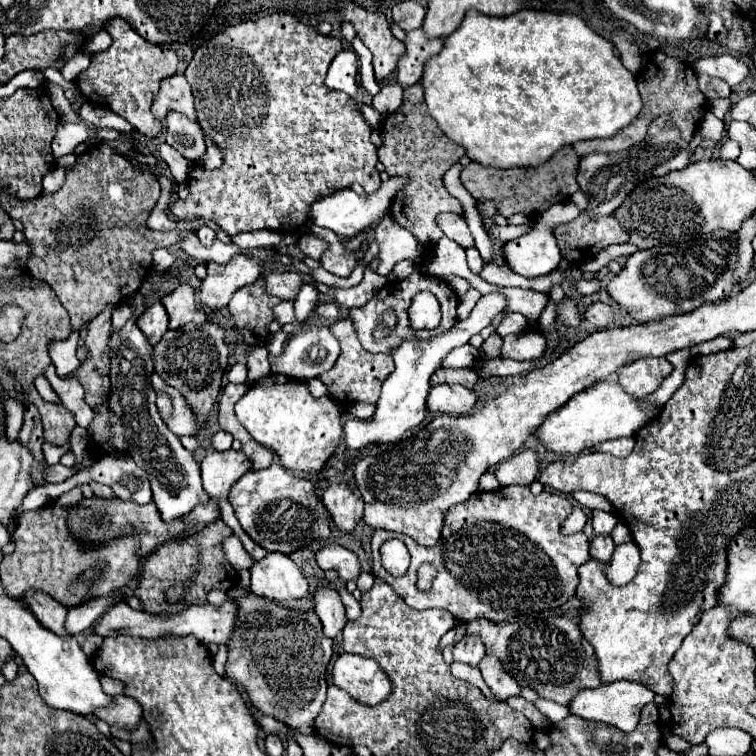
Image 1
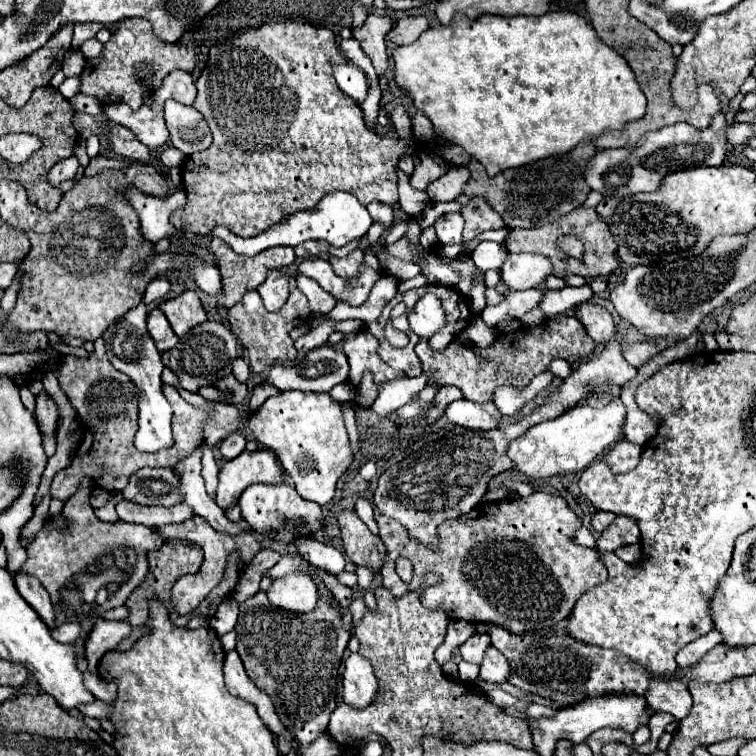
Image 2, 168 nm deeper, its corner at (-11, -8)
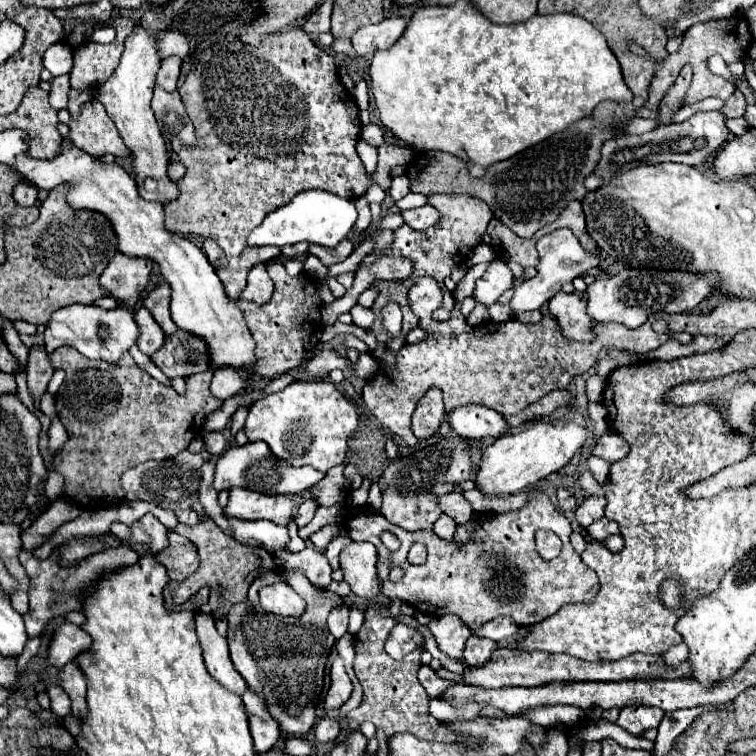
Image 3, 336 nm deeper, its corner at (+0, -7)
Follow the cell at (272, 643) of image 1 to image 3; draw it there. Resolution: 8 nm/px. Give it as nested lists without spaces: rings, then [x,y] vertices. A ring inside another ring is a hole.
[[[300,569],[290,572],[265,572],[249,587],[249,602],[231,606],[227,614],[229,622],[229,654],[237,672],[245,682],[263,694],[269,704],[271,716],[279,722],[283,734],[305,736],[315,724],[315,704],[323,690],[323,674],[329,652],[335,644],[327,628],[327,616],[333,608],[343,606],[343,598],[333,592],[313,588]],[[288,581],[294,590],[305,598],[307,610],[301,618],[283,618],[257,608],[259,590],[267,585]]]

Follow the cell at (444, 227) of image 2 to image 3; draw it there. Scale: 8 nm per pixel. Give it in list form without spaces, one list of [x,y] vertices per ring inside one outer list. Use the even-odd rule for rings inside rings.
[[[425,204],[425,206],[413,208],[413,210],[405,210],[403,212],[403,220],[411,228],[415,228],[419,232],[425,232],[429,226],[433,226],[439,220],[439,212],[435,208],[431,208],[429,204]]]

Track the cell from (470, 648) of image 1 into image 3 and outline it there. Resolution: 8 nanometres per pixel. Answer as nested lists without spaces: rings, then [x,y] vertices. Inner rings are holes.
[[[445,614],[441,618],[433,618],[429,622],[429,630],[437,640],[439,650],[443,650],[449,658],[461,658],[467,638],[471,630],[461,622],[461,618],[453,614]]]

